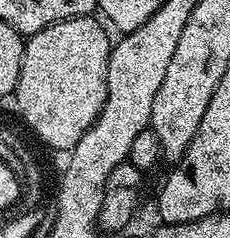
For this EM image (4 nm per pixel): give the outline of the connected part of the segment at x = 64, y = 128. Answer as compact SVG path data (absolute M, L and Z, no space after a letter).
M93 17L64 19L24 40L25 52L21 58L18 81L21 85L21 108L27 112L24 125L42 144L45 142L62 153L72 151L79 137L91 129L107 97L107 61L111 39L105 36L106 28L101 28L95 20Z

